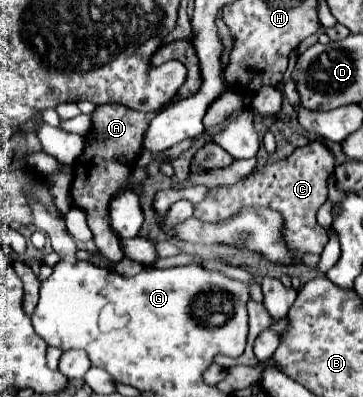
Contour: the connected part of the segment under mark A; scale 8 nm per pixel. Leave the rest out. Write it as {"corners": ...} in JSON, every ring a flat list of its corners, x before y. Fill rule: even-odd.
{"corners":[[105,104,95,110,93,118,93,136,87,140,87,148,81,154,81,158,75,162,75,178,71,186,71,198,73,202,85,210,89,228,93,230,95,236,95,246,99,254,111,262,119,262,123,258,121,244,117,242,117,234,109,226,109,200,125,188,125,180,135,164,135,158,139,156,137,152,141,150,141,138,145,134,145,128,149,126,153,114,143,114,129,110,121,104],[105,164,119,164,119,168,105,168]]}

